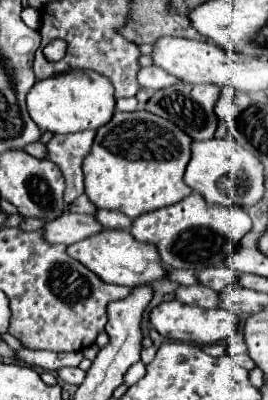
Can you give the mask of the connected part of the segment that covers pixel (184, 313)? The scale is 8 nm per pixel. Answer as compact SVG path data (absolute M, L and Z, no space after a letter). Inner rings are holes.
M178 300L172 302L162 302L160 306L156 306L150 314L150 322L152 326L170 340L176 342L186 342L186 344L214 344L214 342L222 342L228 336L232 336L236 332L238 320L234 314L230 314L228 310L222 308L212 308L212 310L204 310L204 308L194 308L194 306L186 306Z

